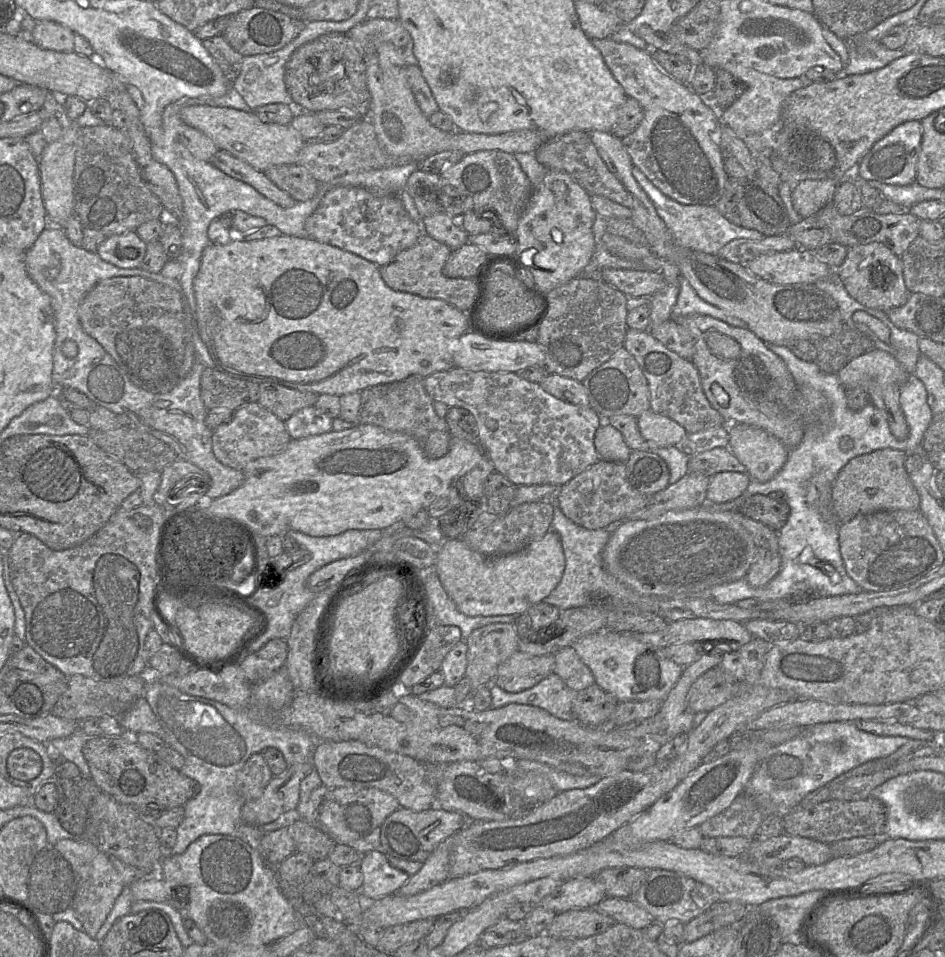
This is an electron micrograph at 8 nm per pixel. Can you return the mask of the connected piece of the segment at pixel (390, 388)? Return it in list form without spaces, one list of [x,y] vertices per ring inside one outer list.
[[[410,376],[402,381],[380,384],[361,391],[359,423],[409,435],[418,442],[428,458],[437,459],[447,454],[452,435],[445,419],[435,413],[434,401],[424,387],[424,378]]]

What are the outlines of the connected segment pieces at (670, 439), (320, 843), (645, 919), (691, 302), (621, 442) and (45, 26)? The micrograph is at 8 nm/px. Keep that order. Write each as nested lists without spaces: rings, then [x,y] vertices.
[[[647,410],[637,417],[642,437],[653,448],[678,445],[686,436],[686,430],[674,420]]]
[[[299,819],[289,827],[297,852],[304,853],[314,861],[325,859],[336,845],[335,841],[321,828]]]
[[[607,897],[597,905],[585,909],[595,909],[611,917],[616,923],[635,929],[643,929],[654,923],[653,917],[630,898]]]
[[[681,275],[679,294],[672,310],[672,318],[688,315],[707,315],[733,327],[746,327],[745,322],[739,318],[729,315],[724,310],[700,298],[690,283]]]
[[[602,420],[595,433],[595,449],[600,459],[626,464],[632,450],[626,444],[621,432],[606,420]]]
[[[50,20],[36,21],[31,33],[31,41],[36,45],[59,52],[74,51],[74,38],[74,31]]]

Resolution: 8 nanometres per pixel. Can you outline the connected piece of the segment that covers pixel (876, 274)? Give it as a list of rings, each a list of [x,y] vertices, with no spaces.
[[[882,243],[848,248],[847,256],[836,273],[849,295],[868,308],[888,312],[905,305],[911,294],[904,282],[901,258]]]

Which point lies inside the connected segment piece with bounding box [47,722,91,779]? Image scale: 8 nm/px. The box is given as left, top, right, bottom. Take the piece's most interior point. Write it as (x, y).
(70, 748)

